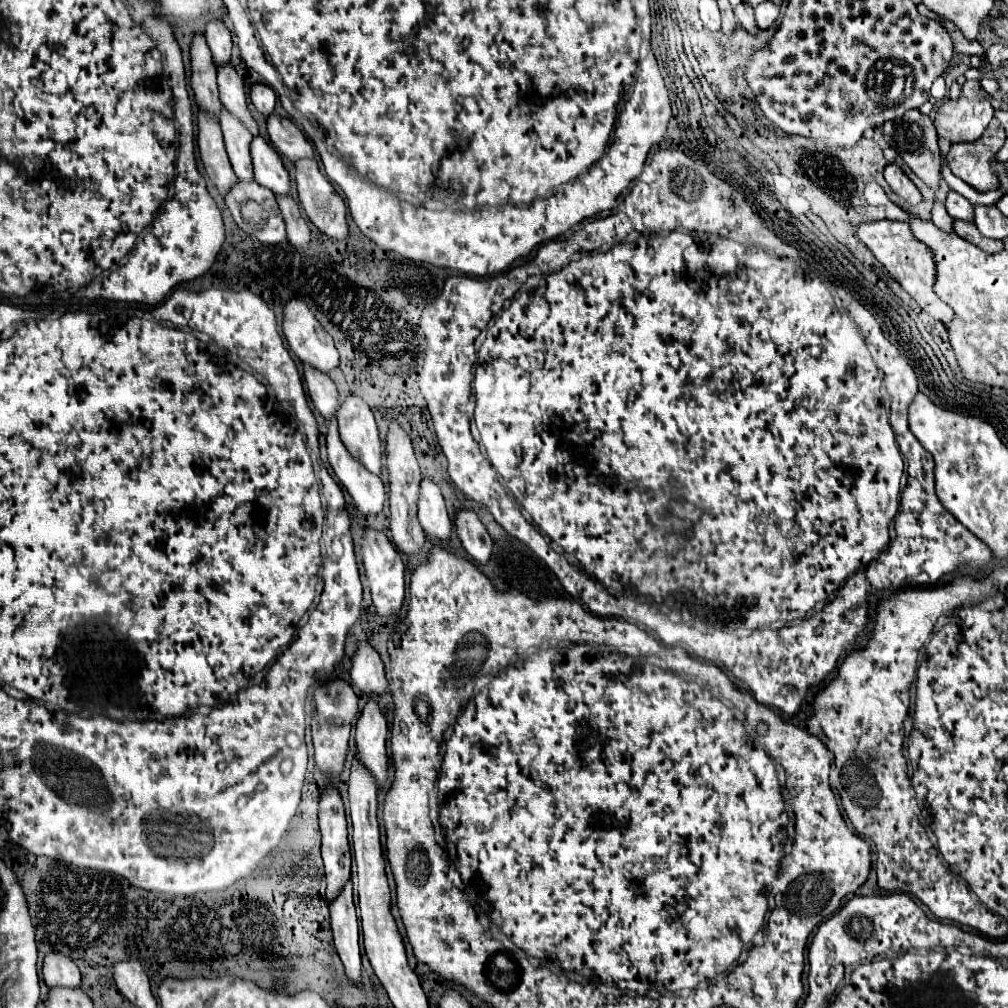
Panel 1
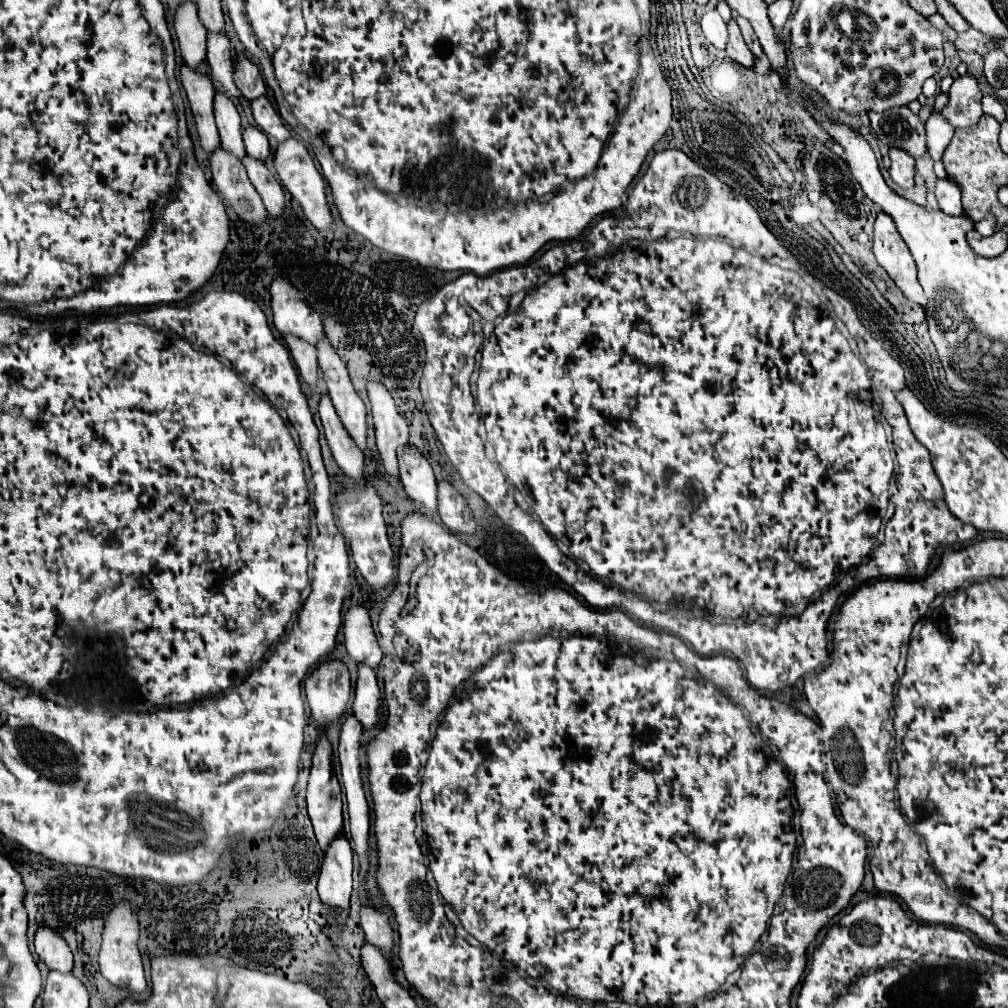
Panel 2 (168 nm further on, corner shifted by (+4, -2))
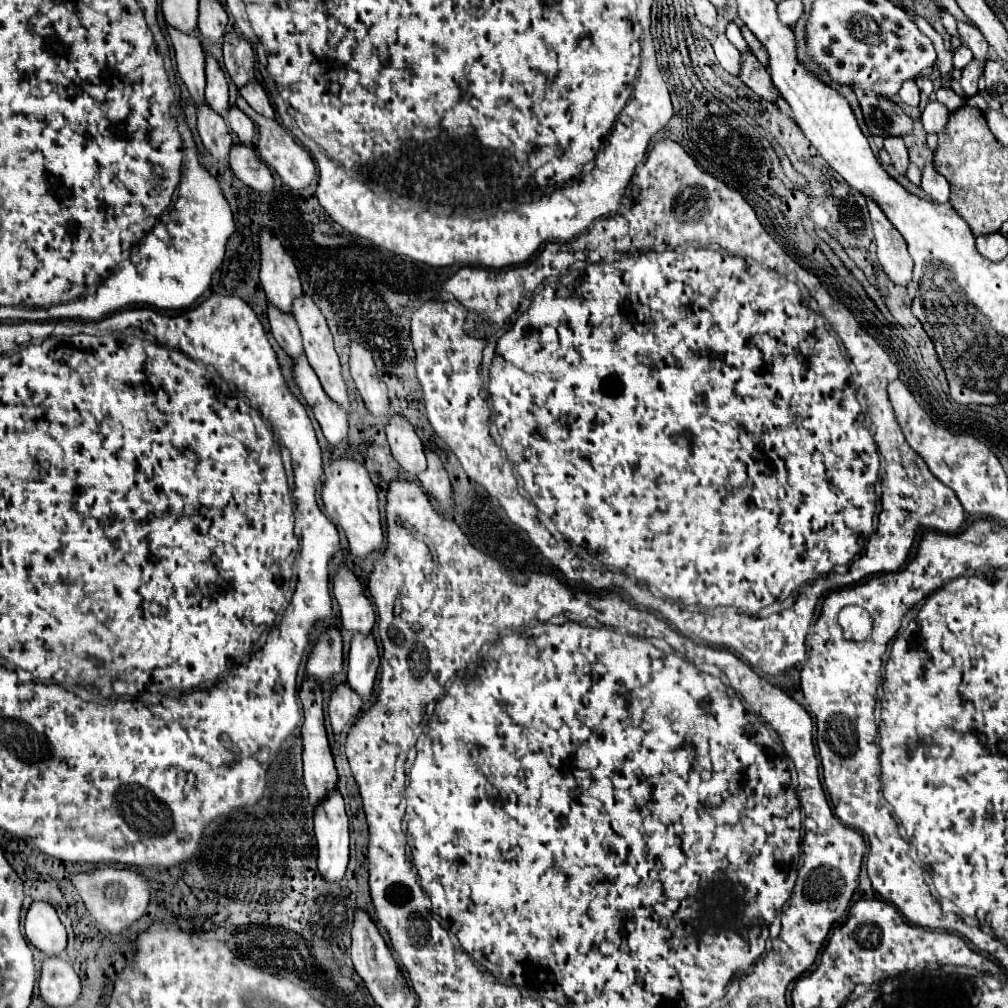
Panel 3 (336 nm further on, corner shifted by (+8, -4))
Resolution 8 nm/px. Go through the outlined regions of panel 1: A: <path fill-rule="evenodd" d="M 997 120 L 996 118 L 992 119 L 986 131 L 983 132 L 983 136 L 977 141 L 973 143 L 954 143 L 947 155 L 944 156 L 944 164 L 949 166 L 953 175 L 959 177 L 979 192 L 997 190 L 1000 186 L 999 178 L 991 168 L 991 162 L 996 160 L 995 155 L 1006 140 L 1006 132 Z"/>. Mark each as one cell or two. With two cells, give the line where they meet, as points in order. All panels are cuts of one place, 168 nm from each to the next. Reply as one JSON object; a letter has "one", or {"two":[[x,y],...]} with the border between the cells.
{"A":"one"}

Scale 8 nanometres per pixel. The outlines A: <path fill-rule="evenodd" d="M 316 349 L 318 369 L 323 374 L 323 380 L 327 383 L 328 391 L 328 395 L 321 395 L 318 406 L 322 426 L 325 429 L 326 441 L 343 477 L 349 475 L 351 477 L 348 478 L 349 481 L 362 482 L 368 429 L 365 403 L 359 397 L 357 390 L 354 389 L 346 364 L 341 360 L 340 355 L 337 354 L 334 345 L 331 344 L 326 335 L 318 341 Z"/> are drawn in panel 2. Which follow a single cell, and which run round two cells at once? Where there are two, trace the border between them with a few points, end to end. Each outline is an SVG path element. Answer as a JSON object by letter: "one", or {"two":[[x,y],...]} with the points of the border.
{"A":{"two":[[328,395],[343,427],[363,450]]}}

